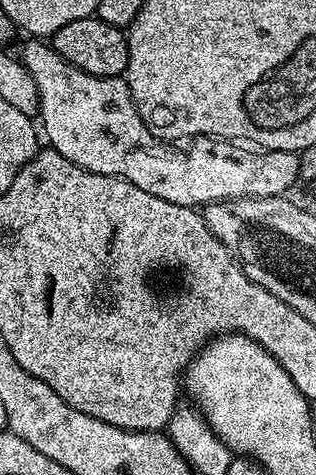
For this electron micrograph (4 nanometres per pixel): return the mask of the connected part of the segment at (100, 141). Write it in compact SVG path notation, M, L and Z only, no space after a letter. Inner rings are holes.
M28 38L28 43L23 47L23 55L21 54L21 62L33 77L33 81L37 85L37 93L39 94L39 113L38 118L43 119L43 127L41 123L41 131L49 142L50 150L61 153L61 157L65 157L65 161L73 161L73 165L77 165L86 171L92 171L98 175L112 175L118 179L127 179L133 185L137 185L137 189L145 189L145 193L153 193L153 197L161 197L161 201L173 201L173 205L185 205L186 207L202 208L209 203L217 201L225 201L226 199L244 199L245 197L269 197L270 195L283 195L290 189L299 179L299 155L294 151L268 151L266 149L256 149L251 145L240 145L235 141L226 139L213 139L210 137L199 137L194 140L193 145L188 151L182 151L182 146L172 145L170 142L156 139L147 131L147 126L141 121L141 113L137 113L137 105L133 105L133 97L129 93L129 85L126 78L114 75L113 77L97 77L85 73L81 69L77 69L73 65L69 65L69 61L65 61L65 57L58 55L50 45L50 42L44 41L42 38Z

